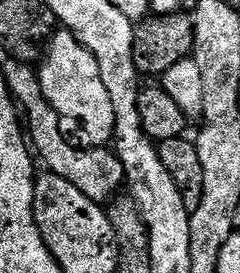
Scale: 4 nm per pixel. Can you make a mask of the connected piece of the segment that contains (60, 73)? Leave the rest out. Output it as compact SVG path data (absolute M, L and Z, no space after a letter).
M58 31L44 57L45 53L41 58L42 69L37 70L37 76L45 101L63 122L75 121L82 128L83 135L91 141L91 146L109 146L114 141L114 108L100 77L96 59L69 31Z

